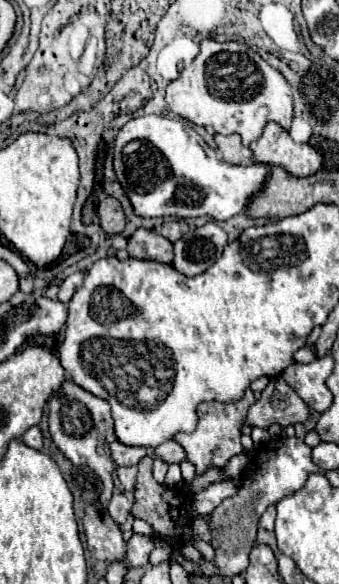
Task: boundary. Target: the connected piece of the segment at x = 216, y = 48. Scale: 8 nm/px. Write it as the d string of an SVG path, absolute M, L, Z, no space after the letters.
M212 39L202 41L196 59L168 85L166 103L170 111L194 125L210 125L222 135L238 133L246 147L262 135L266 123L274 121L286 131L292 123L290 83L258 53L240 43L218 43Z

